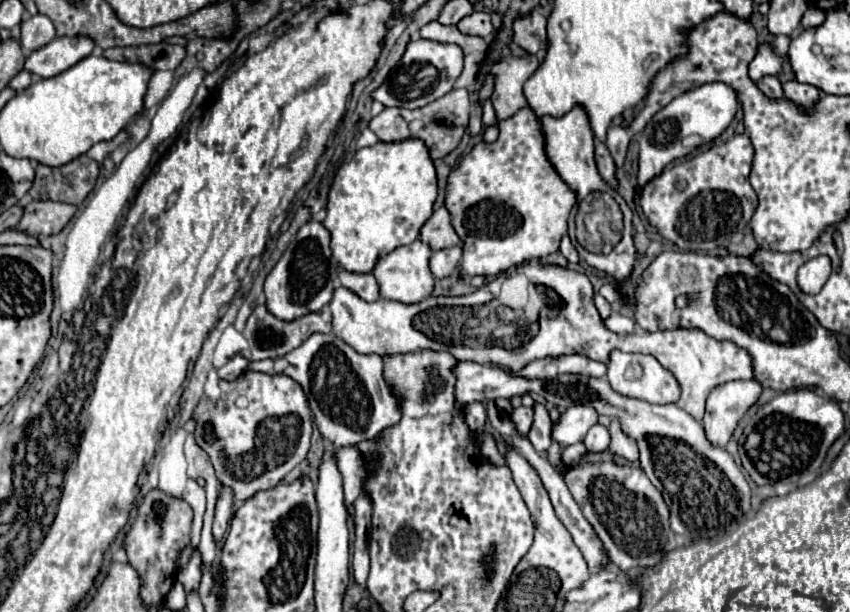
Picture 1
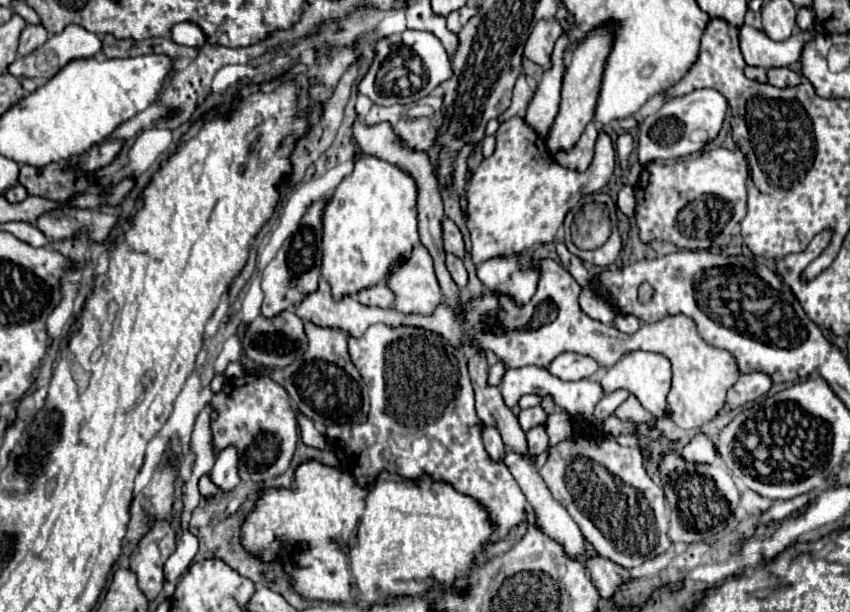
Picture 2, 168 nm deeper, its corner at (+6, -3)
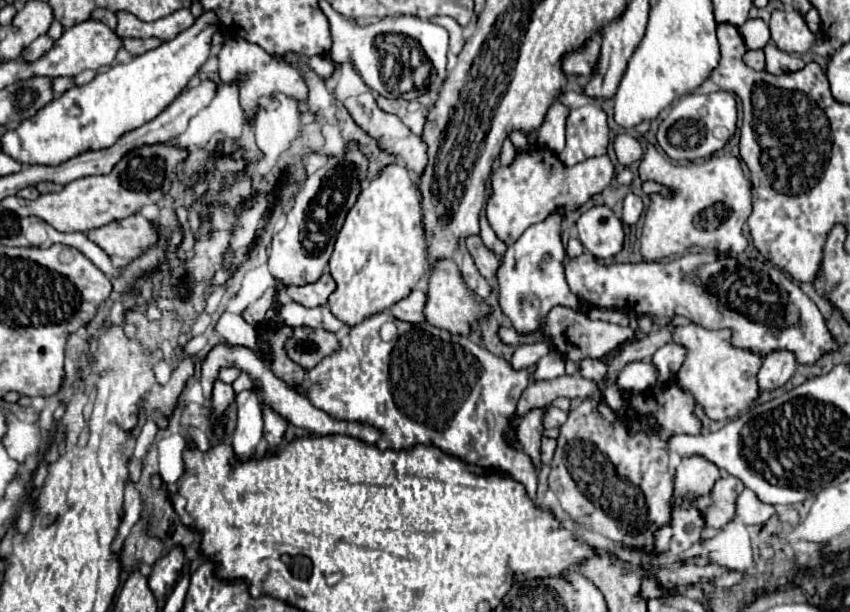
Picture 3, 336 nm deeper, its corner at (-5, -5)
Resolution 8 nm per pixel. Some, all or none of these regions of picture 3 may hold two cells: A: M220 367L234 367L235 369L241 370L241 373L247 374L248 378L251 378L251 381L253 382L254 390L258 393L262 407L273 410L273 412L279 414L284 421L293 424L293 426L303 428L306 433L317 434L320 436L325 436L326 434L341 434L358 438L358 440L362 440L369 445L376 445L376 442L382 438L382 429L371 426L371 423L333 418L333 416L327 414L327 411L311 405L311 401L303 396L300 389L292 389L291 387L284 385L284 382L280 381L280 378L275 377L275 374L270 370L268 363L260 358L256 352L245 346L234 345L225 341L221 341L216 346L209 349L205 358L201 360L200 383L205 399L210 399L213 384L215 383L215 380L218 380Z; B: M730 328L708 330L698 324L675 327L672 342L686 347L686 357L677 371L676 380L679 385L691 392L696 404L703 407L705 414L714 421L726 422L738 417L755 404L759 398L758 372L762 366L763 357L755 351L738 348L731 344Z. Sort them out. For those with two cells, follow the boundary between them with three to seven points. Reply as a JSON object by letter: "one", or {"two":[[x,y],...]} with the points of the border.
{"A":"one","B":"one"}

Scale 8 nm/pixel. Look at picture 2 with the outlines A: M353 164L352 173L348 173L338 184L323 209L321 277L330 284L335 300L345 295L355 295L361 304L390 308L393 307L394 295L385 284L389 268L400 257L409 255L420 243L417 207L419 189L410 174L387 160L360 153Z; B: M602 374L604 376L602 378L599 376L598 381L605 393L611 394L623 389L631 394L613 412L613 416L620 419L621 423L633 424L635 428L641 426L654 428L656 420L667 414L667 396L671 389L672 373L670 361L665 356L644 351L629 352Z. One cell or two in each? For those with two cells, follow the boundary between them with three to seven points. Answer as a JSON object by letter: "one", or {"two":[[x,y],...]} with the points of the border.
{"A":{"two":[[384,281],[382,280],[363,287],[354,294]]},"B":{"two":[[630,395],[633,395],[657,418]]}}

